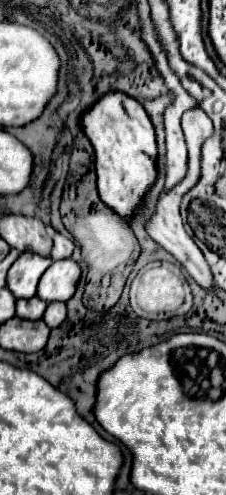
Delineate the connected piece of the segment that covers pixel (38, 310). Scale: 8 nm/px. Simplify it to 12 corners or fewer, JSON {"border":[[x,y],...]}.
{"border":[[32,299],[16,301],[16,315],[28,321],[44,317],[48,303]]}

